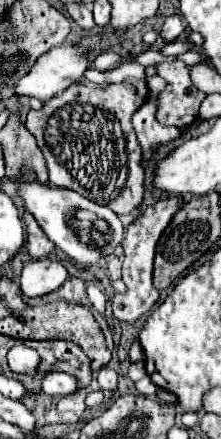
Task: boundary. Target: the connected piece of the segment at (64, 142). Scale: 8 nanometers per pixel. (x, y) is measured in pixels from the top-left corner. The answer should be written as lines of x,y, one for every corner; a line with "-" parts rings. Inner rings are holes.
156,65
146,67
144,79
124,79
104,91
70,87
46,101
40,111
28,111
26,129
36,137
46,157
52,185
74,189
94,203
110,207
116,215
126,215
142,203
144,173
130,119
148,99
146,79
152,75
156,75

